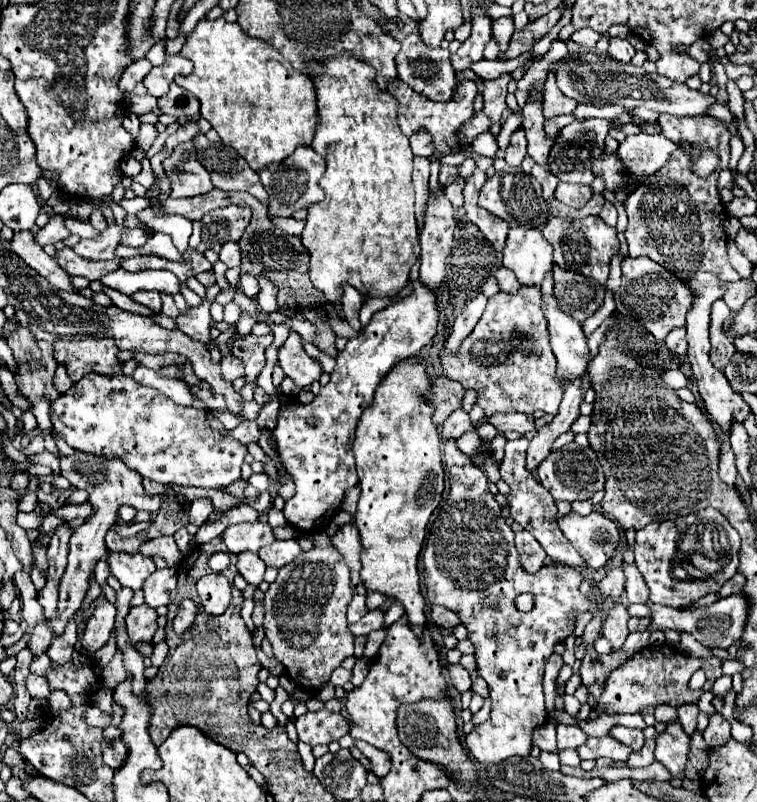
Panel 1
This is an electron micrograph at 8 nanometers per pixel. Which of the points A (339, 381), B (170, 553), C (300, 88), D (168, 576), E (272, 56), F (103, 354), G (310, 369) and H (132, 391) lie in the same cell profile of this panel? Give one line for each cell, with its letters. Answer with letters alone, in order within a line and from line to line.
A
B
C E
D
F
G
H

